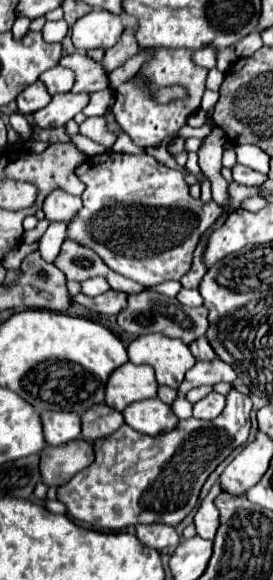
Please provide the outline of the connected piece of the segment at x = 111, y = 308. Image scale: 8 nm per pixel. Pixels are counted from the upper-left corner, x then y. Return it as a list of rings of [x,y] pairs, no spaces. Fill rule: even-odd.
[[[108,290],[106,294],[100,294],[96,298],[76,294],[72,300],[98,314],[118,314],[122,308],[126,308],[126,294],[118,290]]]

